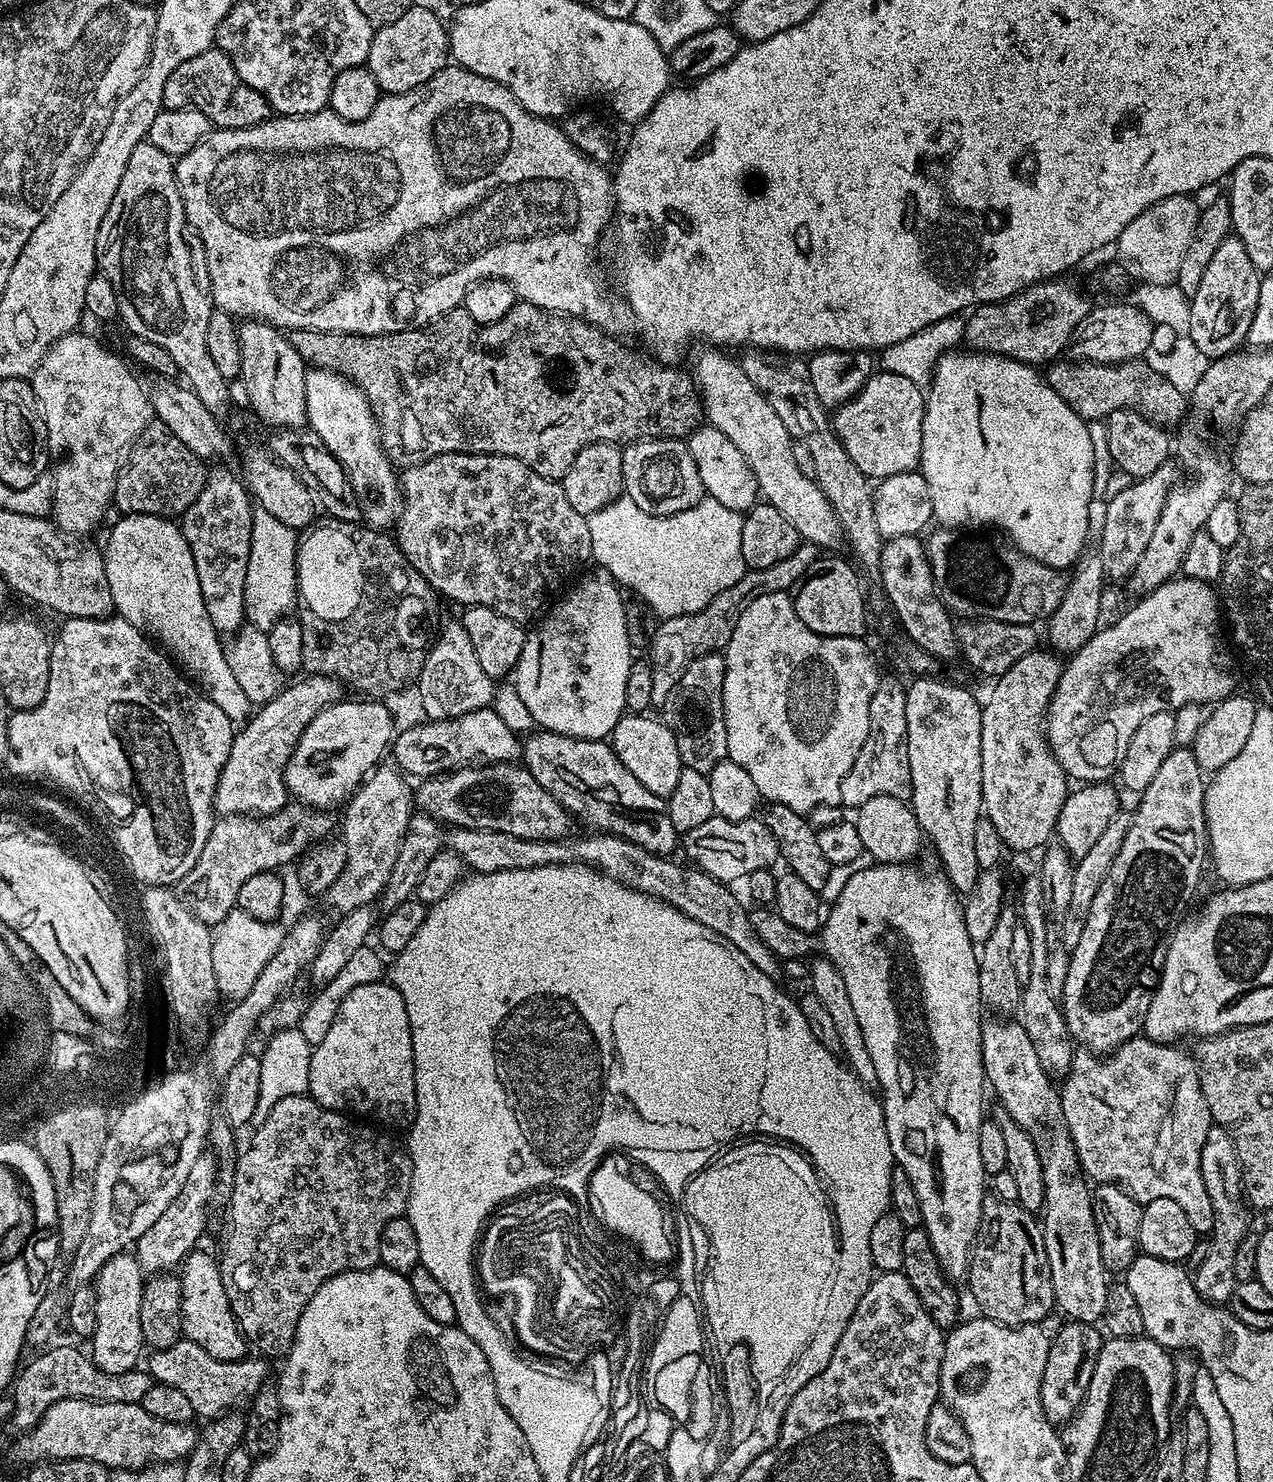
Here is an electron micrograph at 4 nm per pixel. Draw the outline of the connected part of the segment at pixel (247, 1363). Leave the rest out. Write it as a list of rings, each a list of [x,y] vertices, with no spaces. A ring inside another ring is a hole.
[[[181,1338],[174,1342],[168,1349],[155,1350],[151,1355],[148,1364],[146,1360],[146,1371],[152,1376],[153,1381],[166,1386],[174,1386],[180,1393],[186,1394],[193,1413],[197,1417],[215,1418],[239,1409],[239,1404],[247,1405],[261,1391],[259,1388],[263,1386],[264,1379],[268,1376],[269,1361],[267,1359],[219,1360],[210,1358],[210,1354],[206,1354],[206,1350],[202,1350],[202,1346],[198,1346],[193,1340],[187,1338]]]

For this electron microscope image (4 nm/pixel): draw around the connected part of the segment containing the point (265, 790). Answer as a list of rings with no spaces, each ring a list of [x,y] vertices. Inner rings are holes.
[[[323,674],[305,677],[297,684],[289,683],[275,698],[259,705],[255,715],[241,727],[245,728],[233,735],[232,749],[222,766],[214,793],[214,808],[221,817],[269,816],[289,803],[290,797],[284,786],[284,767],[292,748],[309,722],[342,696],[341,681]]]

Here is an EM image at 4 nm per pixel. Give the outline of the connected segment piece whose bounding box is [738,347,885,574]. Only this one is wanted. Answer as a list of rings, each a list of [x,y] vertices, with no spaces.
[[[749,347],[745,352],[748,353],[738,360],[740,369],[746,374],[746,378],[750,378],[750,382],[754,382],[754,386],[758,386],[766,402],[774,406],[778,418],[782,418],[782,426],[786,426],[793,441],[800,443],[801,440],[804,443],[801,444],[803,451],[808,452],[814,462],[811,475],[822,494],[826,494],[834,514],[838,514],[846,548],[848,544],[849,550],[852,551],[851,559],[861,569],[864,567],[872,574],[879,573],[885,539],[878,534],[878,522],[874,518],[873,485],[869,476],[862,474],[862,470],[854,466],[850,454],[846,454],[836,432],[832,429],[829,413],[818,394],[814,394],[807,359],[796,354],[773,352],[767,348]]]

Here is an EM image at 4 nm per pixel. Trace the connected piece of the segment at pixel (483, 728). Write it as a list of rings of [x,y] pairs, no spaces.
[[[492,706],[479,708],[453,720],[425,719],[424,724],[412,724],[401,732],[399,729],[390,745],[390,756],[396,759],[393,760],[395,767],[409,777],[427,778],[447,774],[465,765],[475,765],[479,760],[486,764],[519,761],[521,737],[512,733],[511,726],[494,709]]]

